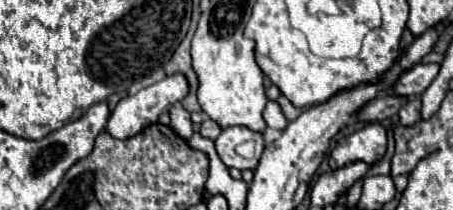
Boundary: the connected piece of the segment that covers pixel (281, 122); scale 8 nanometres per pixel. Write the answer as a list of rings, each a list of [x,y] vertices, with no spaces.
[[[273,100],[267,102],[267,106],[263,110],[263,120],[267,122],[269,128],[275,128],[275,130],[283,130],[287,126],[287,118],[283,116],[279,104],[273,102]]]

